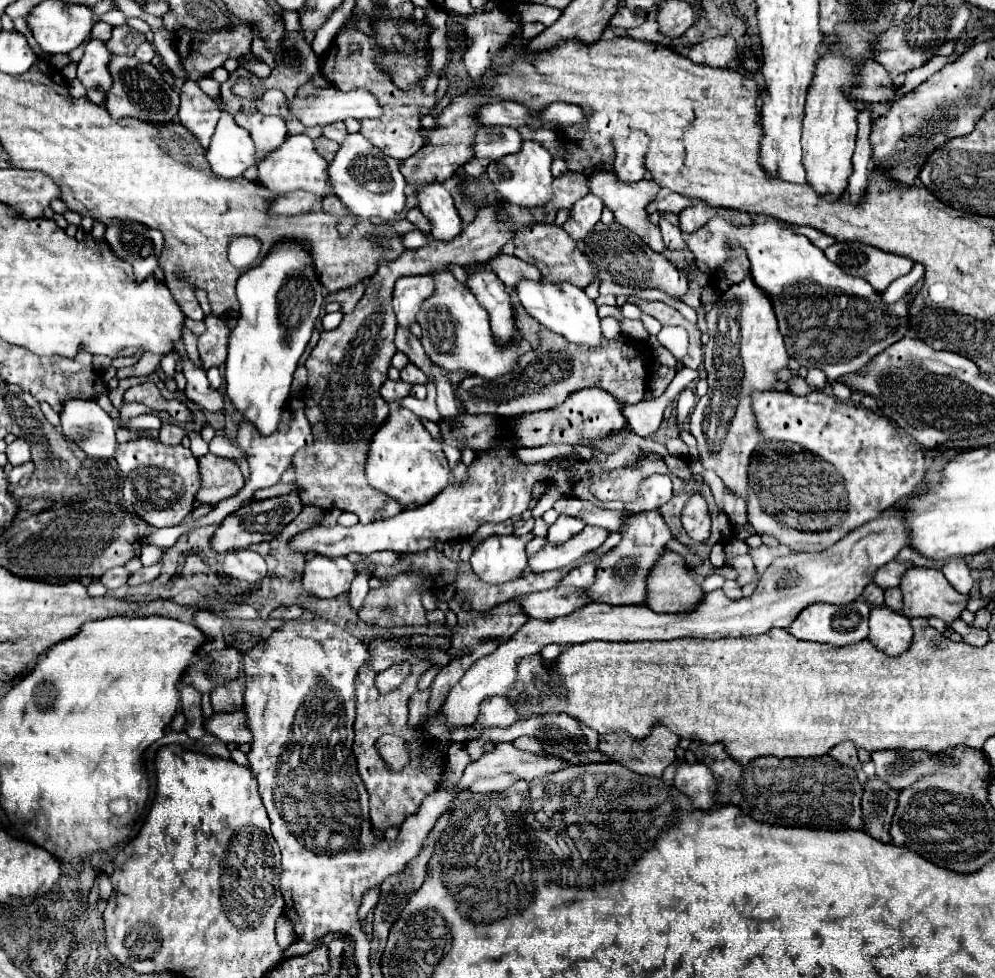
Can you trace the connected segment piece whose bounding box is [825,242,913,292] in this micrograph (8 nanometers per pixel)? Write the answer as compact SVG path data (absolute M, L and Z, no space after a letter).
M837 242L825 250L825 256L845 274L867 280L877 292L883 292L895 278L907 274L913 266L909 258L881 252L859 242Z

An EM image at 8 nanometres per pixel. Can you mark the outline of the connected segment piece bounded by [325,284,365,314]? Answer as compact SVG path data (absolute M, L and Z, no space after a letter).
M357 284L357 286L353 286L353 288L341 290L341 292L337 292L337 294L329 294L325 300L327 300L327 302L337 302L337 304L341 304L341 312L347 314L347 312L351 312L351 310L355 308L355 304L359 302L359 298L363 296L363 290L365 290L365 286L363 286L363 284Z

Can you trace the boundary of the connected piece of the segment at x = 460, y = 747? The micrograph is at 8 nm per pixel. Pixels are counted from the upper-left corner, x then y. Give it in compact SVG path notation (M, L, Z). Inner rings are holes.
M451 742L447 748L447 768L441 784L453 784L459 780L465 766L471 762L467 746L463 742Z

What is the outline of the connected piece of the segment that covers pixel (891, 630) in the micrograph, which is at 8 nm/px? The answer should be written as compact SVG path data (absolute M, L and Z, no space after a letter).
M887 606L871 608L869 640L879 650L885 650L885 654L889 656L897 656L909 648L911 638L913 638L913 628L907 616L893 612Z

